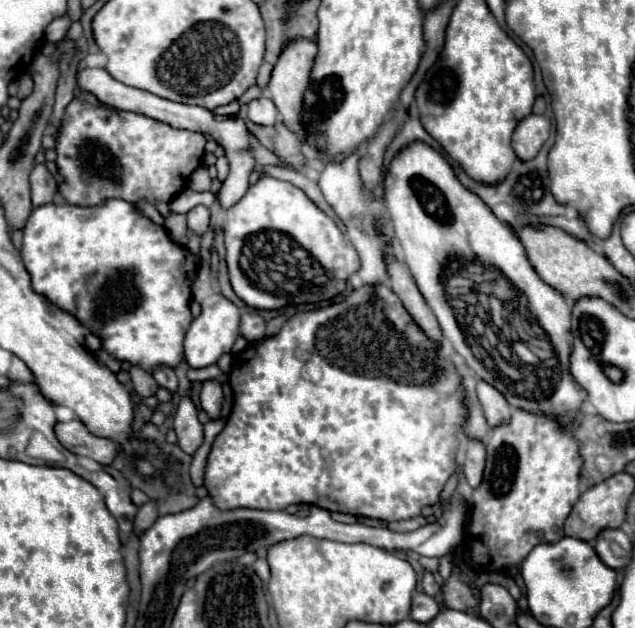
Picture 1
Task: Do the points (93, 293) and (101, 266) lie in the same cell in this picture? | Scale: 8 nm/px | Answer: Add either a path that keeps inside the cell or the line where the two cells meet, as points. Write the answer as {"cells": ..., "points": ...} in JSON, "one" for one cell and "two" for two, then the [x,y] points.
{"cells":"one","points":[[100,280]]}

